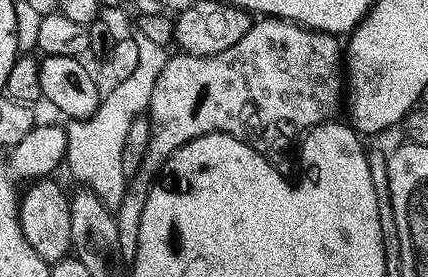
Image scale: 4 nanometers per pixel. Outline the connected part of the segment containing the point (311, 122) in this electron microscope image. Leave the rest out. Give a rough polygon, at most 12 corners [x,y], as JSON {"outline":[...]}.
{"outline":[[278,17],[208,57],[168,56],[114,210],[134,261],[149,182],[185,143],[259,153],[332,120],[336,34]]}

